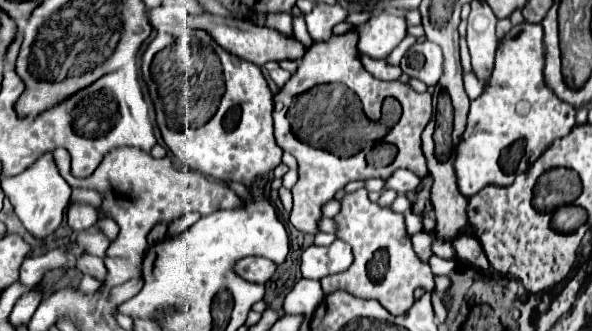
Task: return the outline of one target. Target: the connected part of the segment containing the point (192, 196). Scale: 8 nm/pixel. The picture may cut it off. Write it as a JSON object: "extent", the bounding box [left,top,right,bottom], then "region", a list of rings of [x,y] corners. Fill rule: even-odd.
{"extent":[52,148,240,256],"region":[[[56,148],[52,156],[62,178],[68,180],[72,188],[84,186],[104,194],[102,210],[120,226],[120,234],[114,242],[110,242],[106,256],[142,256],[146,250],[146,236],[158,222],[172,222],[186,212],[200,212],[206,216],[220,208],[234,208],[240,204],[240,198],[226,184],[208,180],[204,174],[194,170],[178,170],[170,158],[156,160],[138,148],[116,148],[116,152],[110,152],[88,178],[72,176],[70,154],[66,148]]]}

